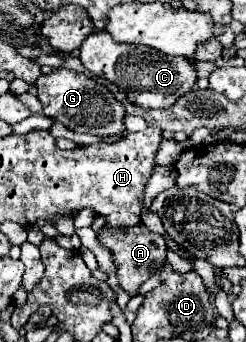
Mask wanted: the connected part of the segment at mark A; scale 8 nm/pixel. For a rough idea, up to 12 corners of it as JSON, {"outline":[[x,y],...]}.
{"outline":[[144,224],[110,228],[98,240],[110,250],[120,288],[136,296],[166,244]]}

